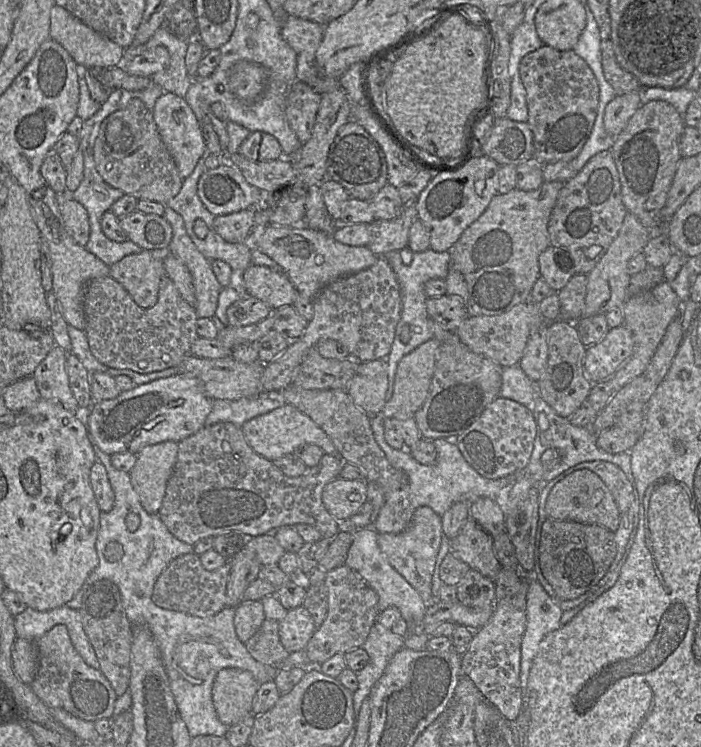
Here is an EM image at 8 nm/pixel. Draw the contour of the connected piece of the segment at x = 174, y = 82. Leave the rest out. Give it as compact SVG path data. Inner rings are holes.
M160 26L145 44L124 49L122 63L130 62L136 56L155 47L167 49L170 64L166 70L154 74L151 77L152 82L159 85L165 92L184 99L191 85L191 78L185 66L188 43L178 39L168 29Z

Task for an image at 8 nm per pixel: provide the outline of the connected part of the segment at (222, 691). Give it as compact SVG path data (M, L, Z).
M221 669L212 687L212 701L219 720L230 727L251 715L253 699L260 684L250 671Z

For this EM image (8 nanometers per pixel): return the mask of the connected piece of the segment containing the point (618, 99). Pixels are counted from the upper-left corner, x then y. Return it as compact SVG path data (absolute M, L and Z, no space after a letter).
M640 92L615 96L605 108L605 130L613 137L617 137L626 128L630 118L641 104Z

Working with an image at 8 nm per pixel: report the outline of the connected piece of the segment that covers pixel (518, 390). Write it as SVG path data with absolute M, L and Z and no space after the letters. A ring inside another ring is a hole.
M519 366L504 367L499 396L518 402L532 412L533 403L539 396L537 383L530 380Z

